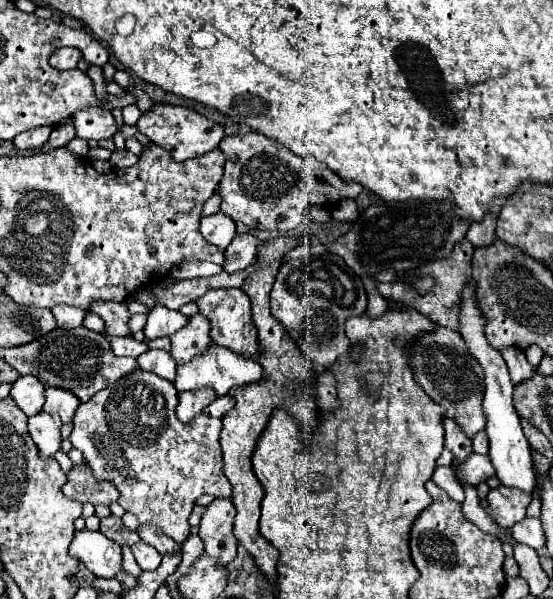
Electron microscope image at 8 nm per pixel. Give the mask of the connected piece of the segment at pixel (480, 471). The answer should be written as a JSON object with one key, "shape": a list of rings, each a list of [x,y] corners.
{"shape":[[[469,455],[465,463],[453,465],[451,469],[461,485],[473,485],[473,487],[495,475],[495,469],[487,455]]]}

